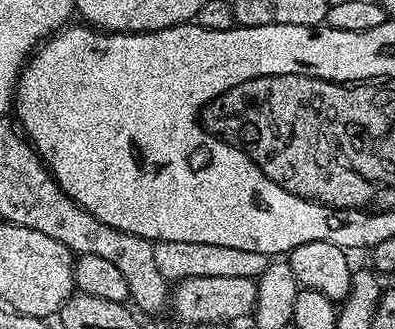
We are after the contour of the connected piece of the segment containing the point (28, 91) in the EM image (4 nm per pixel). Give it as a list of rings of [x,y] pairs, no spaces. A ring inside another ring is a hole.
[[[191,27],[186,31],[180,32],[178,28],[170,29],[168,33],[159,33],[159,37],[118,37],[116,39],[105,39],[98,41],[87,37],[87,33],[77,31],[67,33],[67,37],[55,41],[51,45],[53,54],[48,54],[43,65],[35,65],[35,69],[24,68],[18,79],[17,86],[17,109],[19,107],[19,117],[23,120],[25,128],[31,132],[30,140],[37,146],[40,154],[51,156],[49,160],[50,170],[53,172],[55,181],[63,192],[82,207],[88,209],[95,217],[102,222],[109,223],[126,233],[132,233],[138,237],[146,237],[148,241],[184,241],[185,243],[205,243],[206,241],[216,241],[217,247],[229,247],[230,245],[243,245],[246,249],[256,251],[283,251],[286,245],[294,245],[295,248],[301,247],[304,241],[328,241],[334,245],[346,246],[351,233],[349,225],[351,223],[350,214],[339,214],[336,210],[327,205],[320,205],[305,198],[299,198],[292,193],[286,193],[281,186],[273,183],[259,170],[251,158],[244,155],[239,149],[234,149],[228,141],[222,137],[214,137],[210,131],[204,128],[194,109],[201,107],[201,103],[209,95],[213,95],[213,85],[218,85],[221,80],[220,70],[214,69],[211,65],[222,66],[223,69],[233,69],[237,67],[240,58],[237,55],[253,55],[254,53],[267,53],[267,39],[259,39],[259,35],[251,29],[251,37],[227,37],[224,33],[208,33],[207,30],[198,27]],[[159,49],[188,49],[195,53],[191,57],[191,65],[182,69],[179,65],[170,65],[167,57]],[[123,169],[127,173],[143,172],[147,173],[143,181],[123,181]]]

